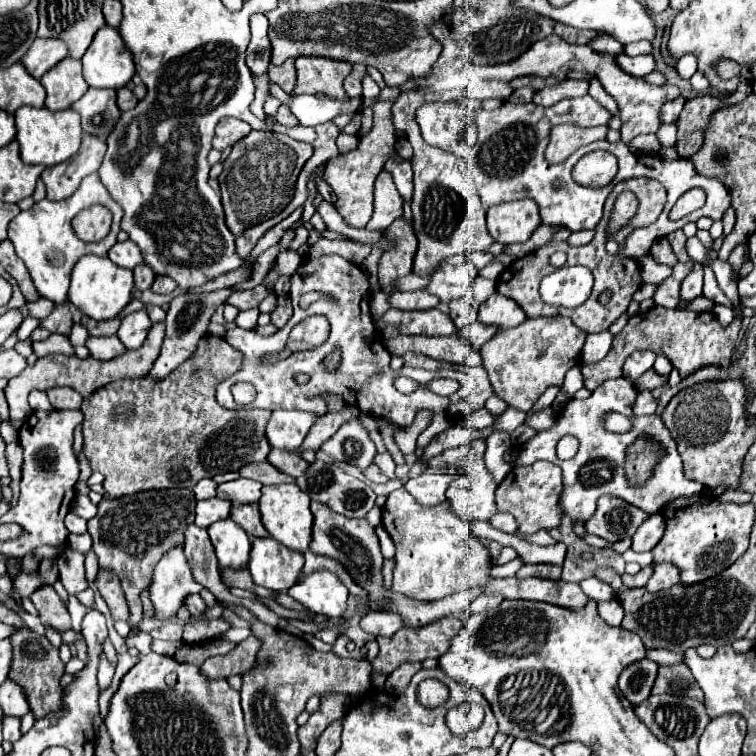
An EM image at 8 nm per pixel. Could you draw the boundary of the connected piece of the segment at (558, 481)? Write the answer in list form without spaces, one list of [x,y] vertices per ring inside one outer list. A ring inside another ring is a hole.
[[[537,461],[532,466],[512,468],[516,478],[506,478],[496,488],[496,506],[498,512],[508,512],[516,518],[518,532],[532,534],[538,530],[550,530],[560,524],[562,512],[558,510],[558,496],[562,492],[562,472],[548,461]]]

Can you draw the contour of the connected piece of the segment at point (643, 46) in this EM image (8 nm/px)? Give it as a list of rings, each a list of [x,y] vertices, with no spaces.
[[[632,42],[632,44],[626,44],[626,46],[624,46],[624,52],[626,52],[628,56],[650,54],[650,52],[652,52],[652,46],[650,46],[650,42]]]

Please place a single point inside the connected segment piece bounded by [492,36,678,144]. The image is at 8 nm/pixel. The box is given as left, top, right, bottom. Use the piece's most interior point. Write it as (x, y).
(640, 103)

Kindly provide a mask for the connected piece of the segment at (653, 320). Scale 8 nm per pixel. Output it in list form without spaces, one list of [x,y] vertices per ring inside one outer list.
[[[652,306],[648,312],[640,314],[640,318],[628,320],[624,330],[618,336],[614,336],[612,348],[606,358],[602,358],[598,364],[596,362],[582,364],[584,386],[592,392],[604,380],[622,376],[624,360],[636,350],[652,350],[654,354],[666,356],[672,362],[672,366],[680,372],[680,378],[686,378],[704,366],[728,368],[730,358],[734,354],[740,326],[742,326],[740,318],[734,318],[728,326],[722,326],[714,312],[694,312],[694,310],[686,310],[686,308],[668,310],[662,306]]]

